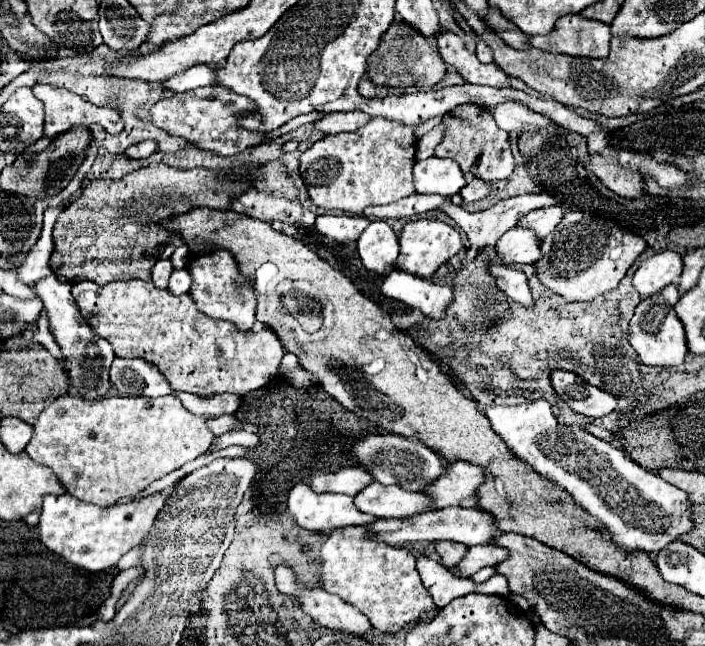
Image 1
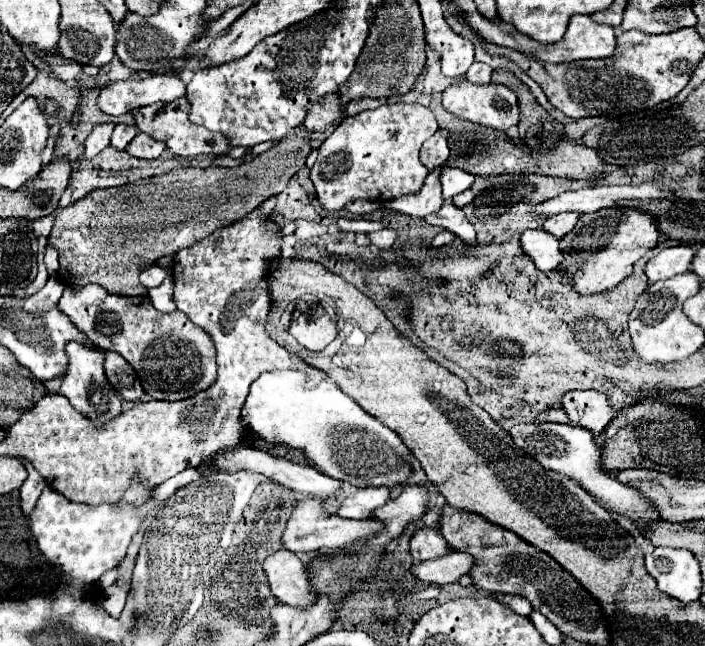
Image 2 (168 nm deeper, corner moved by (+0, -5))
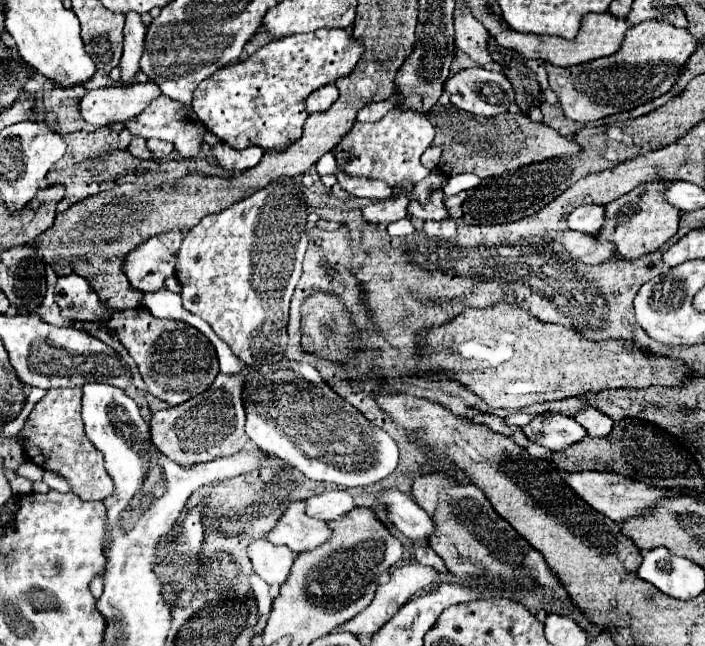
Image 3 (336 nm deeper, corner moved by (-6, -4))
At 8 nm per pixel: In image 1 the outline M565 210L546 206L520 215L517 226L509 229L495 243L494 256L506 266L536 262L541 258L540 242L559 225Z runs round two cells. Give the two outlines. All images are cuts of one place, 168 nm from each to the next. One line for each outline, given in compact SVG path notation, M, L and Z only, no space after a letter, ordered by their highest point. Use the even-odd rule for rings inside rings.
M546 206L520 215L517 227L534 231L539 239L544 239L559 225L565 210L561 206Z
M520 227L509 229L495 243L494 256L506 266L536 262L541 258L542 252L539 248L541 239L534 231Z

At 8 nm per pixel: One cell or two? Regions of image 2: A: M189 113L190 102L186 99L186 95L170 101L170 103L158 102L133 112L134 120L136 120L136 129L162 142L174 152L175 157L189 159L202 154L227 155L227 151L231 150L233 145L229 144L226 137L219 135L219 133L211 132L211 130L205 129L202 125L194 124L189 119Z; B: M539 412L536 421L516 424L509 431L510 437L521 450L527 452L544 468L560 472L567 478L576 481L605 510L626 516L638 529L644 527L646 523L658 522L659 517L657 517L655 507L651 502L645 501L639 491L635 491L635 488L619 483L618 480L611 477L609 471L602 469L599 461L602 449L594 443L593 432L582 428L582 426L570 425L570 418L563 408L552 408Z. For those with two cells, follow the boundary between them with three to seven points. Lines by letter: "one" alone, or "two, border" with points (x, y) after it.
A: one
B: two, border (536, 421), (546, 420), (557, 423), (569, 423)

